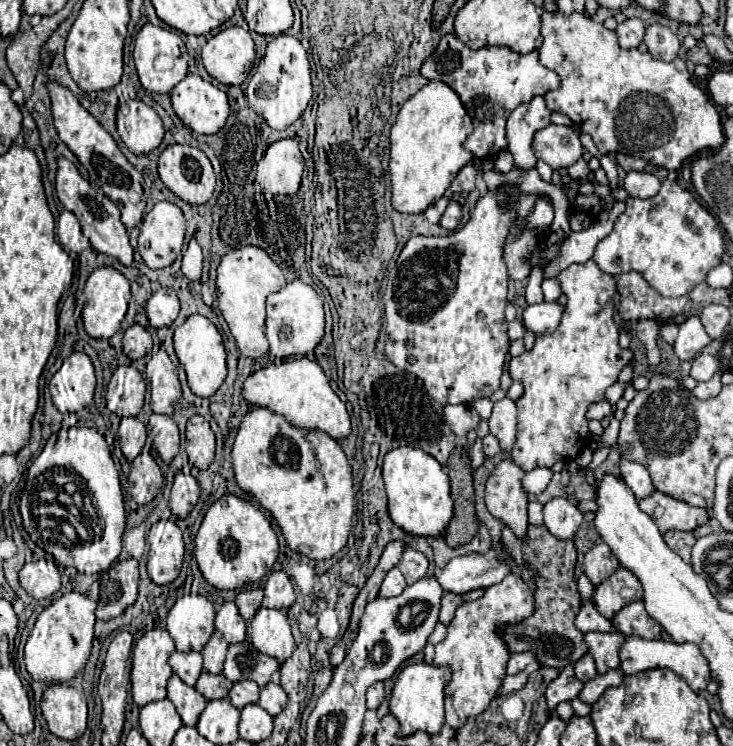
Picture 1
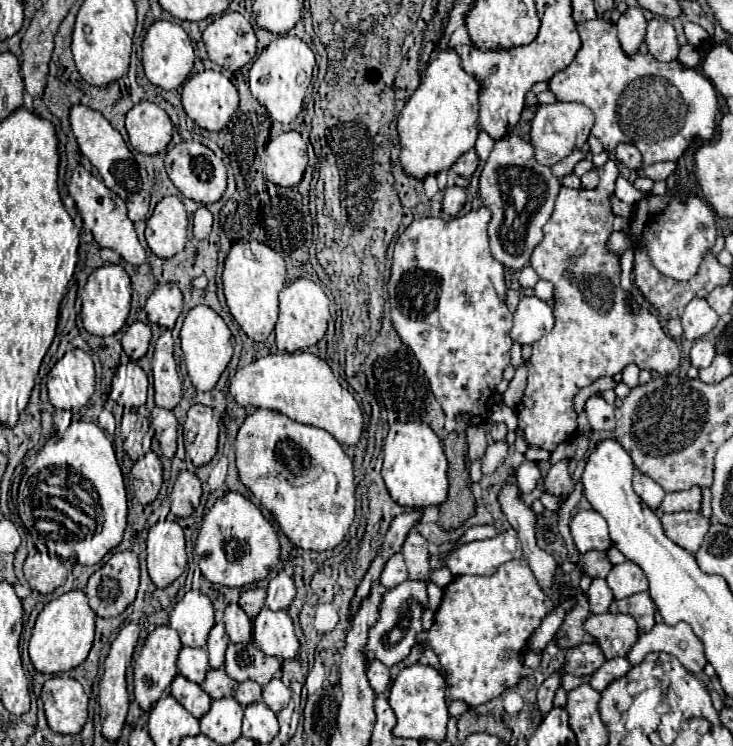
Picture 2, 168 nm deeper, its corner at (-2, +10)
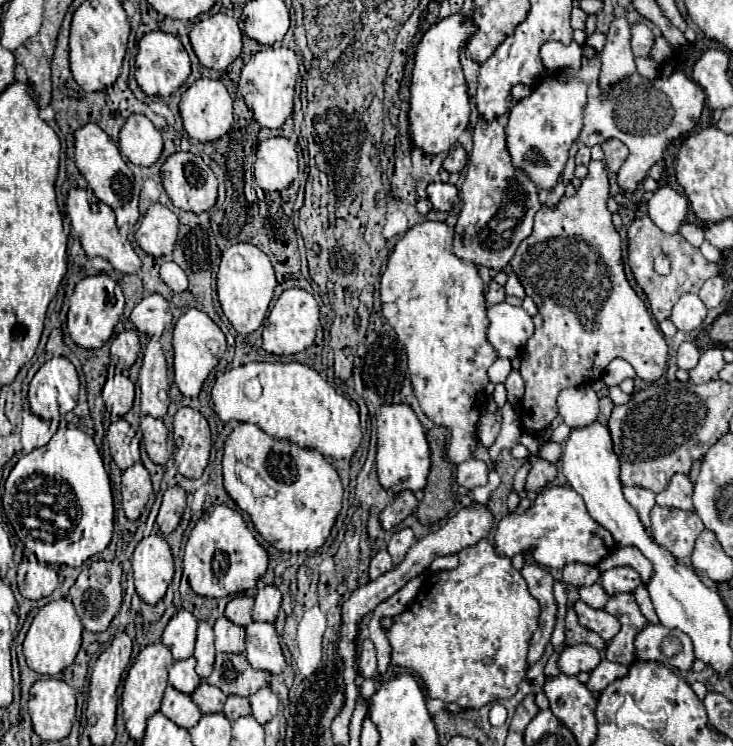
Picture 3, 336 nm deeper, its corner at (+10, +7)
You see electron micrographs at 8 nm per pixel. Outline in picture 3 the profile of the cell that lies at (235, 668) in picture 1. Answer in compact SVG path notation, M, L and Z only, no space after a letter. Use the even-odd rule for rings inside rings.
M216 654L212 674L206 678L208 684L218 686L226 696L252 696L260 688L268 686L268 672L254 670L244 654Z

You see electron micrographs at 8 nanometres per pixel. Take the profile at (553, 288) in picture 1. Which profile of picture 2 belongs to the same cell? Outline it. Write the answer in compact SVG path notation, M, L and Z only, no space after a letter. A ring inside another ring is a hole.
M538 281L536 287L534 287L534 295L540 297L542 301L552 303L552 297L554 297L554 285L552 285L550 281Z

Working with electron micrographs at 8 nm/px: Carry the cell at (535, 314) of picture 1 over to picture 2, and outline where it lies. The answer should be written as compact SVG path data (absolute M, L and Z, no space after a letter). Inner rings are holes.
M522 297L514 313L514 327L510 331L512 341L520 345L532 345L554 327L554 313L546 301L538 297Z

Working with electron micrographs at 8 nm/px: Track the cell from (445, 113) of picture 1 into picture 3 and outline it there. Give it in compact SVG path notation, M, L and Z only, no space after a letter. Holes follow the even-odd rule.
M456 12L434 24L416 46L410 84L410 138L426 154L446 152L468 126L472 108L460 66L460 48L474 36L476 30L472 16Z

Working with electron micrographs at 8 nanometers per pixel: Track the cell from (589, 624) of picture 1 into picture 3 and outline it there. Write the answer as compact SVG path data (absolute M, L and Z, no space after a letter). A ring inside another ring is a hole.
M596 582L592 586L580 588L580 600L586 602L588 606L592 606L592 608L604 608L606 602L608 602L608 598L610 596L604 592L604 588L602 588L600 582Z

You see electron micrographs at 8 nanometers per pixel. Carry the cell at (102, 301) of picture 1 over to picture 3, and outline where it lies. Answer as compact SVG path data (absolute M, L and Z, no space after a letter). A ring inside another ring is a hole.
M106 274L88 276L76 284L74 294L70 298L70 310L66 322L68 334L80 348L86 350L102 348L112 338L114 328L122 316L122 310L124 310L124 296L118 292L118 284Z

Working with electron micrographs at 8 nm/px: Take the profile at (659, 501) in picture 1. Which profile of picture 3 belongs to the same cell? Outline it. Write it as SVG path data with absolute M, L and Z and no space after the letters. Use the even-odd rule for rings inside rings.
M674 474L668 488L662 490L656 496L658 506L668 506L668 508L682 508L682 510L694 510L692 506L692 480L688 474Z

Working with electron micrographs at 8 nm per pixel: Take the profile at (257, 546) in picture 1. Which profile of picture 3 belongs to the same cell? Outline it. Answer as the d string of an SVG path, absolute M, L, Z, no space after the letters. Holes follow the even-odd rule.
M212 506L204 512L204 516L198 520L194 530L190 532L182 560L184 560L184 574L188 576L192 590L198 596L206 596L206 598L228 598L248 588L254 588L258 578L266 574L266 566L268 566L266 550L258 544L254 534L248 530L244 518L228 506Z

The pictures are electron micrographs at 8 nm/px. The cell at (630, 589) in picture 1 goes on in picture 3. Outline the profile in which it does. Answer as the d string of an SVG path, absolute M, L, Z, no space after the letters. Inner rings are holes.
M620 566L620 568L612 568L612 570L602 572L600 584L608 592L608 596L614 596L614 594L620 594L620 592L634 592L636 586L642 584L642 580L640 580L640 574L634 568Z

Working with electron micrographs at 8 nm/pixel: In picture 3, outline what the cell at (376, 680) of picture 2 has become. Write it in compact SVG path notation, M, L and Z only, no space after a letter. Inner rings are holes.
M364 640L360 650L362 650L362 654L358 660L358 668L364 674L364 678L372 678L376 674L376 648L374 648L372 640Z

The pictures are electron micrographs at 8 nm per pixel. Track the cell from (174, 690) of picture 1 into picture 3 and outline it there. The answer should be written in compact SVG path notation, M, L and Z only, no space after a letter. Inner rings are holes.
M168 686L166 692L164 692L164 698L162 698L162 708L160 712L170 718L174 724L190 730L198 724L198 720L202 718L198 706L192 702L190 696L178 692L176 688Z

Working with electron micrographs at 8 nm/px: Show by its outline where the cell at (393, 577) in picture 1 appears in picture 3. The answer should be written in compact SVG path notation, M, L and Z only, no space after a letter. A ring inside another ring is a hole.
M380 550L372 560L370 560L370 580L376 580L378 576L382 576L384 572L388 572L388 570L392 570L394 568L394 564L392 564L392 558L390 558L390 554L386 552L386 550Z

